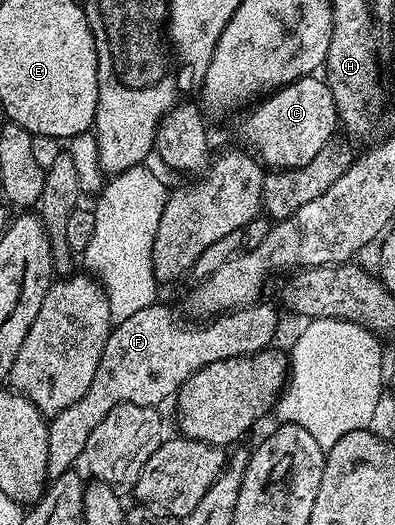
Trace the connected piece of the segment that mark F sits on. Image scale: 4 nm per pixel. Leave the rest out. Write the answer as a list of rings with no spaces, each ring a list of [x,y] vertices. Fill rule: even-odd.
[[[155,303],[144,307],[144,311],[136,311],[136,315],[128,315],[128,319],[117,322],[111,328],[108,335],[108,343],[104,343],[104,355],[100,355],[100,367],[96,367],[96,375],[92,378],[92,387],[88,387],[88,391],[84,391],[84,395],[76,403],[72,403],[72,407],[68,407],[64,411],[53,414],[48,421],[48,471],[46,472],[47,478],[53,479],[71,472],[75,468],[74,465],[79,464],[80,458],[86,452],[86,444],[88,443],[88,435],[92,431],[92,427],[96,427],[96,423],[100,423],[100,419],[104,419],[104,415],[108,415],[108,411],[112,411],[112,407],[117,405],[123,405],[124,403],[136,403],[137,405],[152,405],[155,407],[161,406],[161,401],[166,401],[175,396],[178,390],[186,384],[188,378],[191,377],[196,371],[200,371],[202,365],[208,363],[216,363],[220,359],[232,359],[233,357],[248,357],[251,353],[259,353],[261,349],[269,349],[275,344],[274,341],[274,328],[278,325],[278,313],[270,305],[262,305],[263,303],[255,303],[253,305],[247,305],[245,309],[235,309],[233,311],[227,311],[219,313],[213,319],[207,320],[202,323],[202,326],[198,325],[185,325],[182,321],[170,321],[170,309],[166,305],[161,303]]]

